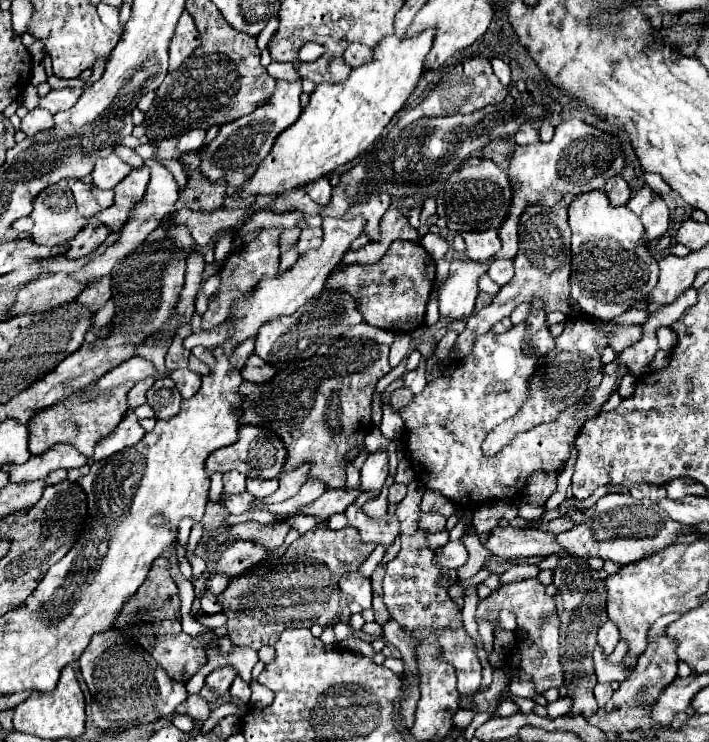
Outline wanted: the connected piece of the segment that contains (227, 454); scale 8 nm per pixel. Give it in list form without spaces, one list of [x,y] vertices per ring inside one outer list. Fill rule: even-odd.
[[[242,426],[238,430],[238,440],[226,448],[218,448],[212,452],[206,460],[206,470],[208,474],[212,472],[228,472],[228,470],[238,470],[246,474],[248,478],[276,478],[284,466],[286,450],[280,442],[280,438],[266,428],[258,426]]]

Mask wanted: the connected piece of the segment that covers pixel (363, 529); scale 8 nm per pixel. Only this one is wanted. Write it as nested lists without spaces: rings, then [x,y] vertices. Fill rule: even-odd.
[[[356,504],[348,506],[344,514],[348,518],[348,524],[360,532],[360,536],[362,536],[362,540],[366,544],[372,542],[372,544],[388,546],[388,544],[392,544],[396,540],[396,536],[400,532],[400,522],[392,514],[388,514],[382,522],[376,522],[372,518],[368,518],[362,512],[362,508],[356,506]]]

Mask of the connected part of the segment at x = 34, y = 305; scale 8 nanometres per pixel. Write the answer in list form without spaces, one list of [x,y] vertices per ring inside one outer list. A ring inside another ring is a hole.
[[[58,272],[58,274],[42,276],[38,280],[26,284],[16,294],[16,302],[12,306],[12,316],[20,314],[20,312],[42,312],[56,304],[72,302],[84,290],[84,284],[76,284],[76,280],[72,280],[72,276],[74,274]]]

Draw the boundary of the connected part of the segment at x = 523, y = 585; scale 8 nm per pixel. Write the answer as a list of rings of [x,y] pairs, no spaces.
[[[538,578],[504,584],[492,590],[488,598],[478,600],[476,618],[486,620],[486,614],[500,610],[510,610],[516,616],[516,632],[520,632],[520,638],[516,638],[510,654],[518,654],[518,670],[532,678],[538,694],[544,694],[548,688],[560,688],[564,684],[564,670],[560,662],[560,618],[556,614],[554,596],[546,594],[546,586]]]

